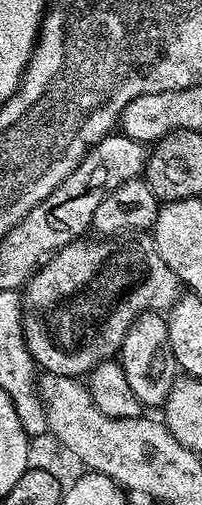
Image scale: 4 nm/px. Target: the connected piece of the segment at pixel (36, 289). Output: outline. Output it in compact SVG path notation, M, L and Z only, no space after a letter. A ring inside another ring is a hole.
M108 240L98 241L98 245L93 241L73 242L54 261L52 258L39 269L24 290L25 342L34 361L45 373L81 379L92 370L92 362L77 351L77 337L97 337L97 341L101 341L94 362L104 361L107 353L116 358L129 330L139 318L150 312L149 307L160 303L161 295L178 286L175 271L171 271L161 257L145 257L145 265L129 265L129 257L121 257L121 261L117 261L121 269L105 273L101 265L106 265L107 255L115 249ZM85 281L93 281L93 293L73 293L73 289ZM65 337L69 337L68 347L73 349L72 352L65 349Z

